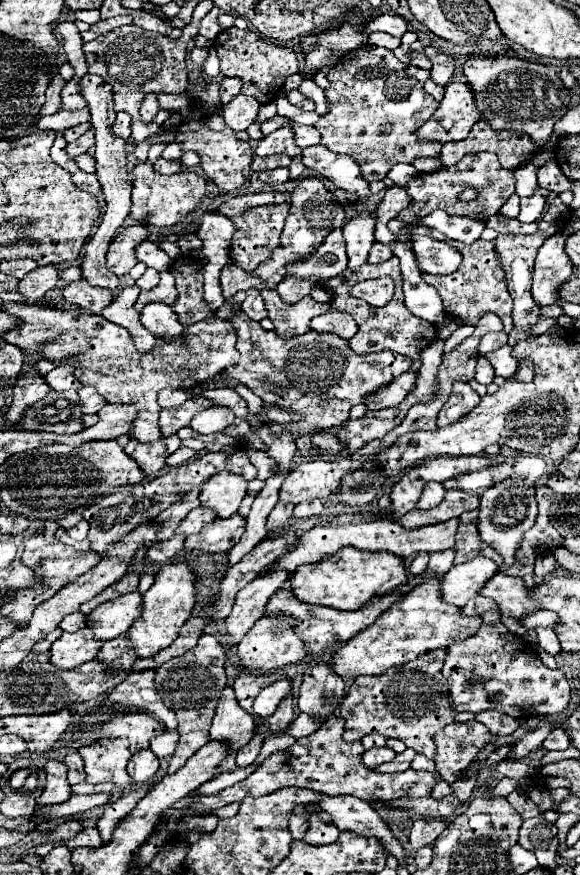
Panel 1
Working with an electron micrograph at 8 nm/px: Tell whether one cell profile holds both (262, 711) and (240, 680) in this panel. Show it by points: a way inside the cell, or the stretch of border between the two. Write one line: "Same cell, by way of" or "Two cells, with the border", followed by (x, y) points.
Two cells, with the border (252, 713), (252, 706), (254, 700), (257, 698), (257, 695), (259, 695), (259, 693), (265, 687), (272, 685), (276, 680), (287, 677)

